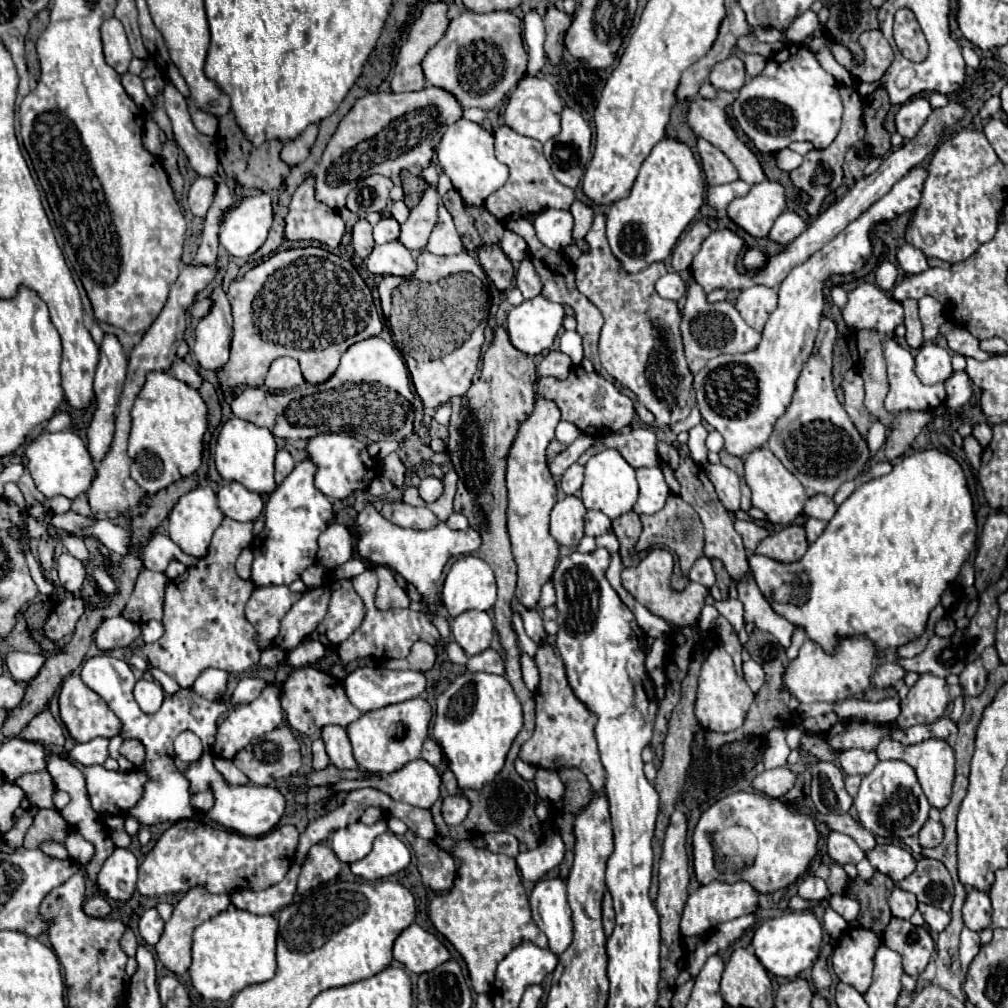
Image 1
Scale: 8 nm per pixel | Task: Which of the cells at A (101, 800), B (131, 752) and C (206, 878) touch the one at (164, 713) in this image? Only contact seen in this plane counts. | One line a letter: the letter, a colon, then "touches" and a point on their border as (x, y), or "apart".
A: touches (143, 790)
B: touches (142, 744)
C: touches (185, 818)

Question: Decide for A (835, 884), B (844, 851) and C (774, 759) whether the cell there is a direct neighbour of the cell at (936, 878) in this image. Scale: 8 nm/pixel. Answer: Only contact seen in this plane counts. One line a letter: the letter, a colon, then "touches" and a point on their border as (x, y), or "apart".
A: apart
B: apart
C: apart

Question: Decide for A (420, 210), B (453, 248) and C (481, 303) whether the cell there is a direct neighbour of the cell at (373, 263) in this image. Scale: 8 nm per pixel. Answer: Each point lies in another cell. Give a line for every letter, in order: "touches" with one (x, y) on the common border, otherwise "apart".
A: touches (404, 245)
B: apart
C: touches (402, 277)

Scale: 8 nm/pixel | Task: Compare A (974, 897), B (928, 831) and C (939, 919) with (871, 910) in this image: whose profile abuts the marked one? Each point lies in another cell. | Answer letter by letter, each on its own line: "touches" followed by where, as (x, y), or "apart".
A: apart
B: apart
C: apart

